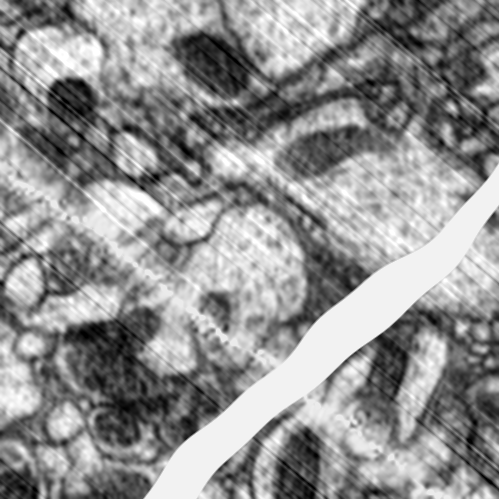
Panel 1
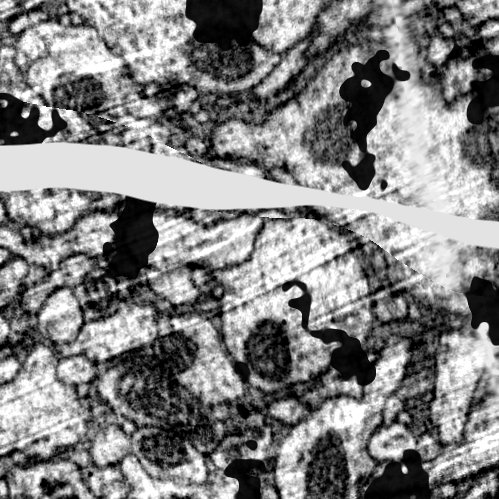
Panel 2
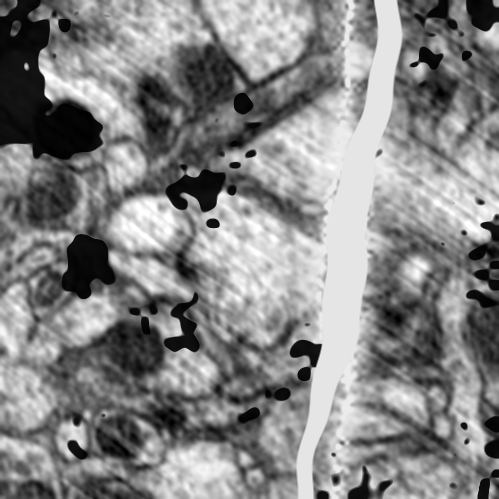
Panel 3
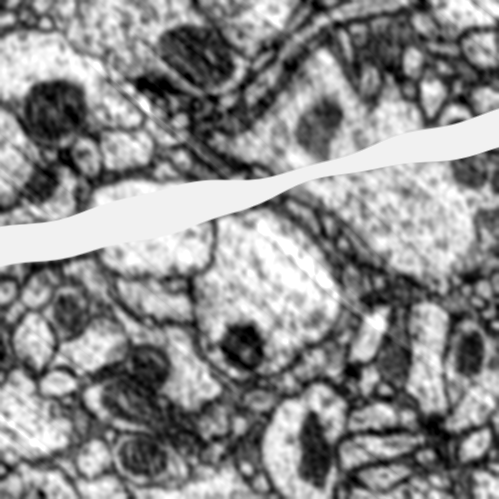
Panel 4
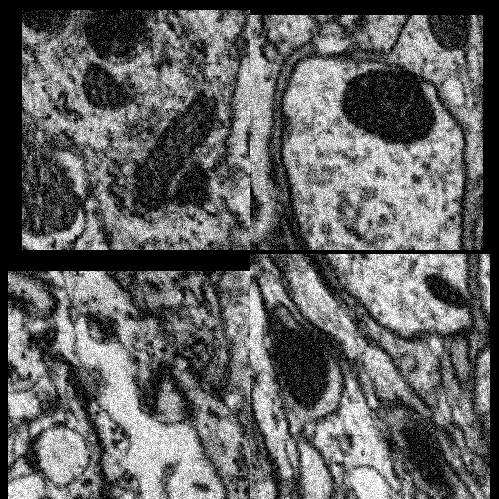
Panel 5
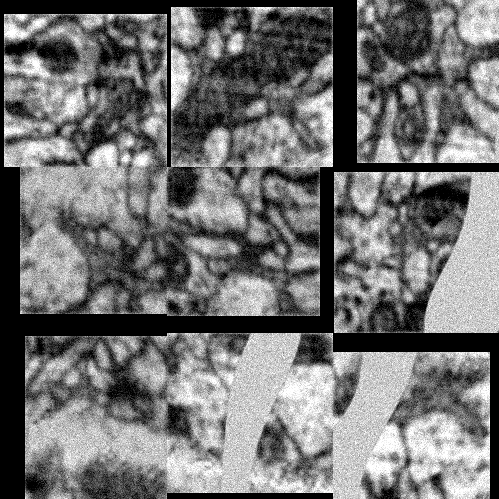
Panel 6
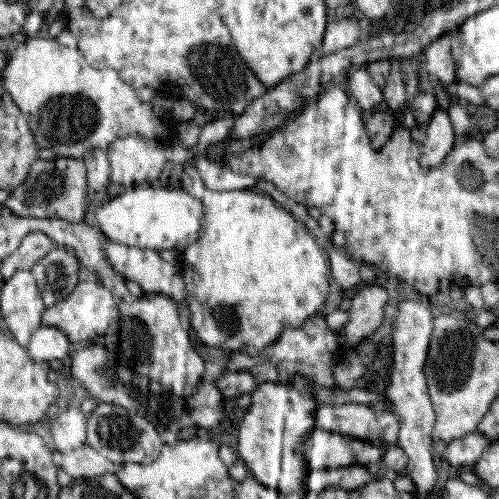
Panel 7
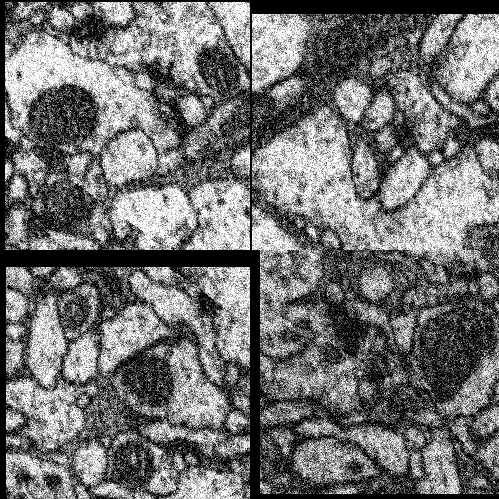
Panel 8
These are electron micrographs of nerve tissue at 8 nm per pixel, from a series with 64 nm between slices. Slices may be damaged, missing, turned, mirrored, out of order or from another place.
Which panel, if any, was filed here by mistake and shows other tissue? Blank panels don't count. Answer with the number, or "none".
5

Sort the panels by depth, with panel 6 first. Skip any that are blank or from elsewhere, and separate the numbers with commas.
6, 8, 3, 7, 4, 2, 1

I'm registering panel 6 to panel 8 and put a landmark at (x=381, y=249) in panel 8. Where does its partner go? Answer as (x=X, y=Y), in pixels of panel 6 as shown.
(x=161, y=258)

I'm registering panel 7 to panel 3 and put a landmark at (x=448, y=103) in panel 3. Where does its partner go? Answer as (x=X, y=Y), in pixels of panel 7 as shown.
(x=423, y=135)

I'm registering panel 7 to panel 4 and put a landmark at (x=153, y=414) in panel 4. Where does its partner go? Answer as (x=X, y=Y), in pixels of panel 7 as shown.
(x=133, y=388)

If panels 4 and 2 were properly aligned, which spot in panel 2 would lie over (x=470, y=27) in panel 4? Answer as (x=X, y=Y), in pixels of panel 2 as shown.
(x=496, y=18)

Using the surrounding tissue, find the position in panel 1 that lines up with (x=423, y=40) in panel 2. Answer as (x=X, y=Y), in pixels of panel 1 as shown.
(x=431, y=115)

